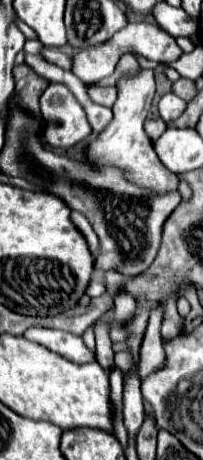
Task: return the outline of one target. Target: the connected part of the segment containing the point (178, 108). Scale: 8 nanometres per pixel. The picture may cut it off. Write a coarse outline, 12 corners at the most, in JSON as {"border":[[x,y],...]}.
{"border":[[175,94],[159,100],[159,114],[165,122],[179,118],[185,102]]}

